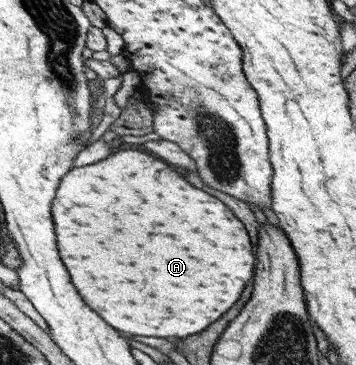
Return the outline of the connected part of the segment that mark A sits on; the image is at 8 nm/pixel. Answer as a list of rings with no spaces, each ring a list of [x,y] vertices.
[[[120,150],[110,153],[108,158],[72,168],[67,174],[61,177],[58,189],[52,199],[52,220],[54,220],[54,234],[56,234],[56,244],[58,244],[58,254],[70,274],[70,280],[82,300],[112,328],[134,334],[134,336],[158,336],[158,338],[184,338],[188,334],[204,330],[208,324],[212,324],[218,316],[222,316],[240,296],[244,290],[244,284],[252,276],[252,248],[246,236],[246,230],[242,228],[240,220],[232,216],[232,212],[214,196],[204,194],[202,190],[190,186],[184,178],[180,178],[168,164],[152,158],[152,154],[139,152],[138,150]]]

